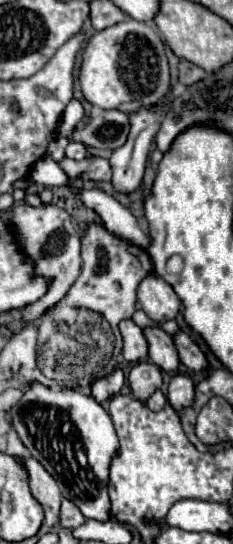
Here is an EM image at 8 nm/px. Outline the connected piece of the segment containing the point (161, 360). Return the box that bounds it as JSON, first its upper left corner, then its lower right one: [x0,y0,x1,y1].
[144,329,180,375]

